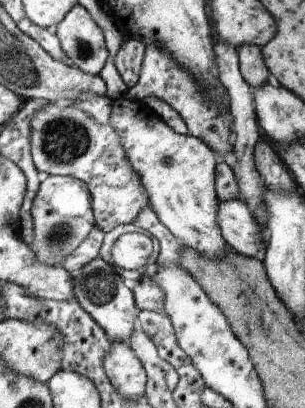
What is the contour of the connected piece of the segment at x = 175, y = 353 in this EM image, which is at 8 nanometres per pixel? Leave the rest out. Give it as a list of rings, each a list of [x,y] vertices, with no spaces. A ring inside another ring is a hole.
[[[141,310],[138,318],[142,330],[155,344],[161,359],[173,365],[175,369],[191,364],[190,357],[179,347],[173,324],[164,311]]]

